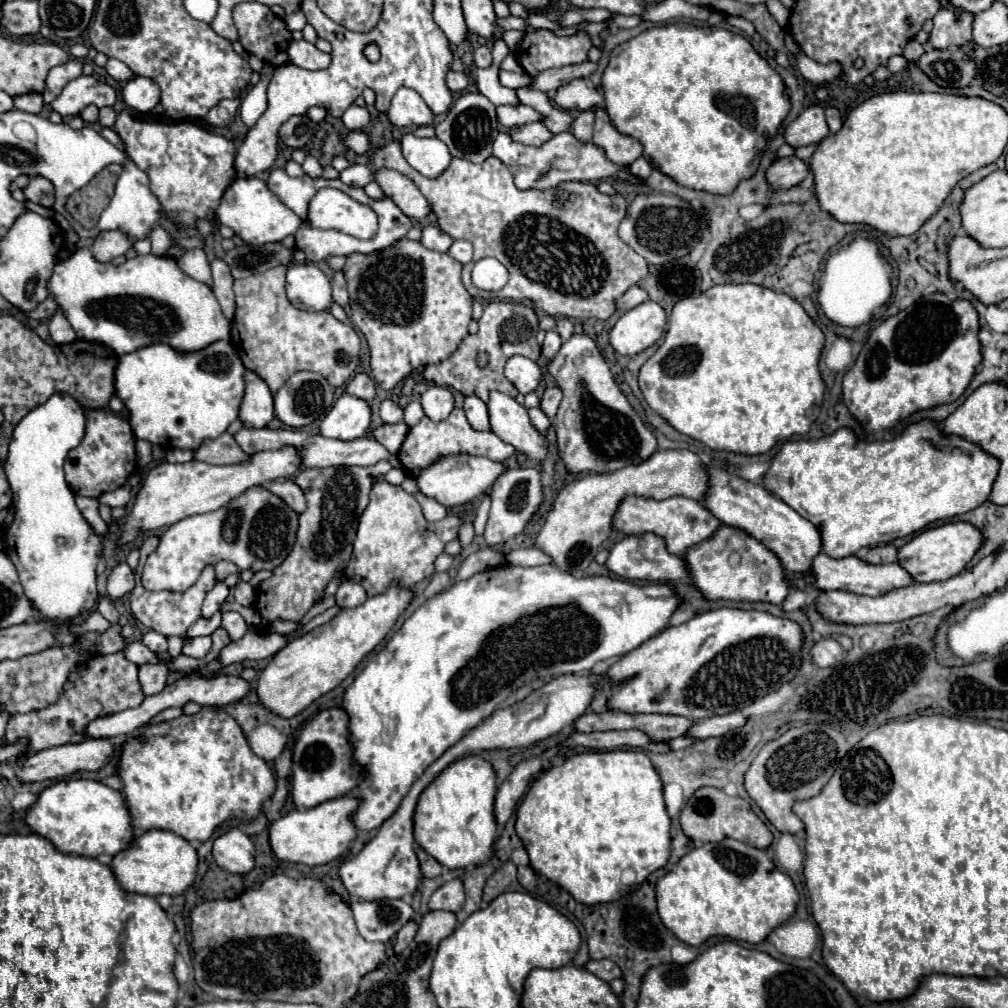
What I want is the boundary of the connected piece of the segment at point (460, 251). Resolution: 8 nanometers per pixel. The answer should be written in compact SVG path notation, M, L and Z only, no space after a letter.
M456 240L456 242L452 244L452 248L448 250L448 254L450 254L452 258L456 258L458 262L466 264L466 262L472 260L472 244L470 244L468 240Z

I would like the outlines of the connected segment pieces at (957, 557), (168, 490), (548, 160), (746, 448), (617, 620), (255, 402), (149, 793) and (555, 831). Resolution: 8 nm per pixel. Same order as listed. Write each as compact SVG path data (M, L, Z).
M946 522L942 526L924 530L910 542L906 542L900 548L898 564L904 566L916 582L948 580L968 566L968 562L974 558L974 554L982 548L984 542L986 542L984 532L978 526L970 522Z
M282 446L280 450L262 450L252 454L246 462L226 466L214 466L198 460L190 460L184 464L162 462L154 466L146 476L132 506L132 512L122 526L120 544L134 540L138 530L158 530L162 526L172 526L182 518L218 510L252 486L262 486L276 478L290 478L300 470L300 466L302 448L296 446Z
M500 132L498 138L494 140L492 154L508 166L508 170L514 174L518 188L544 190L544 188L554 188L556 184L566 182L566 180L596 184L606 178L618 178L618 180L626 180L630 184L644 182L640 176L632 174L628 166L620 166L620 164L610 162L604 154L604 148L600 148L592 142L580 142L572 136L572 132L560 132L560 134L552 136L548 142L544 142L542 146L526 146L526 144L514 142L506 132Z
M718 284L674 306L664 342L640 368L638 382L650 408L678 432L714 450L764 454L794 434L806 434L818 418L826 390L818 368L822 348L824 332L792 296L758 284Z
M548 564L548 566L536 566L536 568L522 568L522 566L496 566L482 570L468 580L460 580L446 588L444 592L436 594L434 598L426 600L422 606L416 608L416 612L402 624L402 628L386 642L386 646L366 664L366 668L356 676L352 686L344 694L344 710L350 716L350 744L354 752L354 762L364 770L360 784L354 788L354 796L358 798L358 808L352 812L352 822L360 830L374 830L380 828L380 824L392 816L392 812L398 808L400 800L404 794L410 790L412 782L424 774L424 770L436 762L450 746L454 746L466 730L474 728L480 724L486 716L490 716L496 706L506 700L510 694L514 694L520 686L530 684L534 678L548 678L548 676L560 676L568 672L590 672L592 666L600 660L628 654L634 648L638 648L642 642L648 638L656 636L660 630L668 626L670 616L676 612L676 608L682 604L682 598L670 584L648 584L648 586L638 586L628 580L620 578L610 578L610 576L586 576L586 578L576 578L570 572L562 572L558 566Z
M246 372L246 394L240 406L240 420L246 428L264 428L274 418L274 402L266 382L254 372Z
M200 708L198 714L160 722L160 724L144 724L142 732L122 744L120 760L118 760L118 778L124 782L122 796L126 808L132 816L132 828L136 830L170 830L184 840L208 840L214 830L228 818L246 818L254 820L262 804L274 794L276 780L272 768L258 758L234 718L230 718L224 710Z
M588 750L588 752L582 752L582 754L574 754L574 756L566 758L560 766L552 766L550 770L542 772L530 784L530 790L526 792L524 800L520 802L520 806L516 810L516 832L518 832L520 840L524 842L524 848L526 848L528 856L530 856L530 866L534 868L534 872L544 874L552 882L560 884L578 902L588 904L588 906L600 904L600 902L620 900L628 892L636 890L646 880L648 874L652 874L654 870L662 868L668 862L668 856L670 856L670 842L668 842L668 838L670 838L670 816L666 812L664 798L662 798L662 782L660 782L658 772L652 768L650 758L644 752L640 752L640 750L610 750L610 752Z

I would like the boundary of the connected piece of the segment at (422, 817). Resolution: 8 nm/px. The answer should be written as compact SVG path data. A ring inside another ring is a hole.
M464 756L448 764L420 794L414 810L414 840L442 866L468 868L492 856L496 820L492 812L496 772L478 756Z

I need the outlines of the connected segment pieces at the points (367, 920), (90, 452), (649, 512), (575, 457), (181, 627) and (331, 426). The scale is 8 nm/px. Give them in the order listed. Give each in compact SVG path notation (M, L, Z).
M372 900L350 904L358 932L370 942L388 942L414 914L412 906L404 900Z
M84 410L84 416L86 416L86 434L82 442L68 452L64 472L68 486L76 494L98 498L104 492L120 488L128 480L128 476L136 470L136 452L134 452L136 438L130 424L108 410Z
M628 496L622 500L616 516L614 516L614 528L624 534L640 534L640 532L654 532L656 536L664 538L666 548L670 554L684 554L690 546L700 544L706 538L706 532L712 532L716 528L716 520L712 516L706 516L710 512L702 502L684 498L684 496L672 496L666 500L652 500L652 498L636 498Z
M574 334L570 340L566 340L558 352L558 356L548 362L548 372L554 376L556 384L562 388L564 398L556 414L556 434L558 434L558 448L560 458L568 466L570 472L614 472L626 464L636 464L640 460L646 460L656 450L656 438L652 432L644 426L644 422L634 414L632 406L624 398L624 394L618 390L608 364L604 362L596 342L588 334Z
M150 536L144 540L144 544L140 546L140 564L138 568L134 570L134 576L136 576L136 586L130 590L128 594L128 600L130 600L130 608L132 608L132 614L150 630L156 630L164 636L180 636L184 638L188 628L200 618L200 606L202 606L202 600L206 596L206 592L216 584L216 574L214 574L214 568L212 566L206 566L198 578L198 582L194 586L190 586L188 590L184 592L170 592L170 590L160 590L160 592L152 592L152 590L146 590L142 584L140 584L140 572L142 572L142 564L144 564L144 558L154 552L158 546L158 538L156 536Z
M342 394L332 410L320 424L320 432L326 438L338 440L354 440L368 432L372 422L372 410L366 400L356 398L352 394Z

